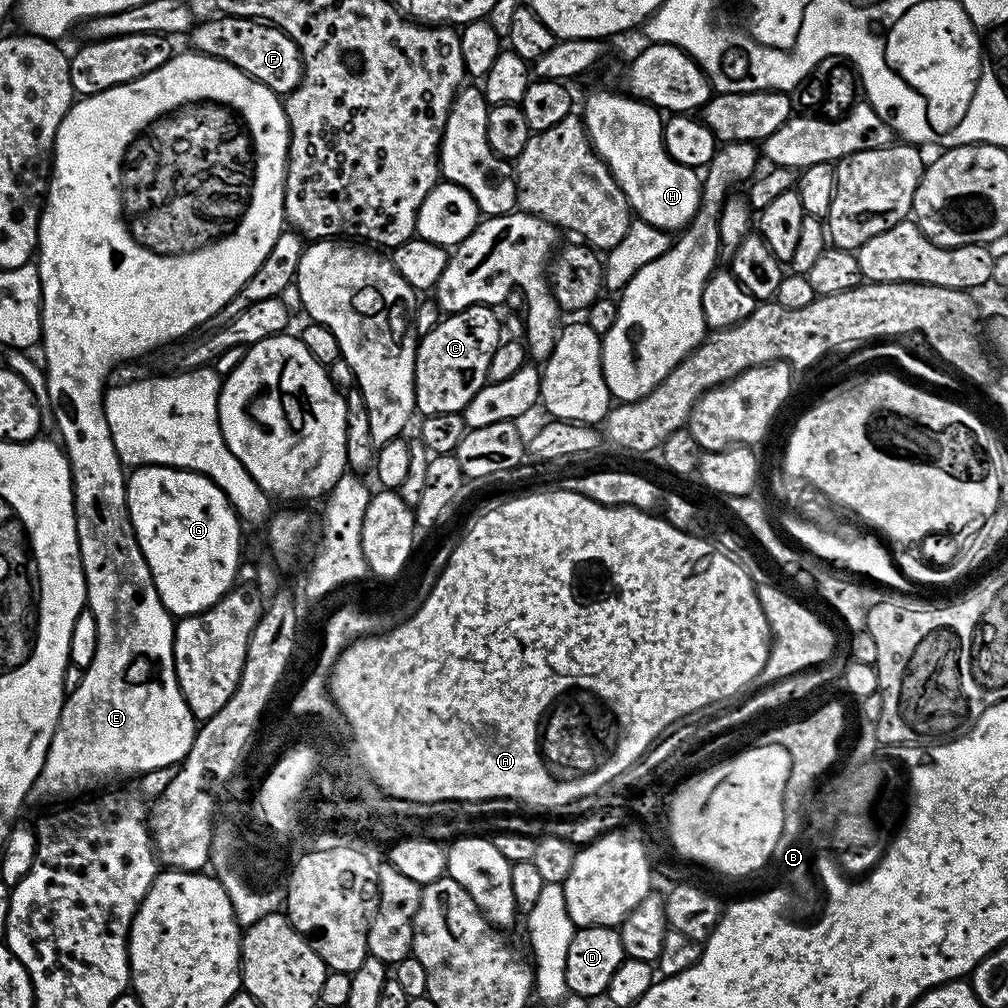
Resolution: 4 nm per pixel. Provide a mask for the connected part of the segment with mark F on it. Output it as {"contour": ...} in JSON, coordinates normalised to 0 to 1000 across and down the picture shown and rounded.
{"contour":[[[217,14],[211,20],[202,20],[191,23],[189,32],[186,33],[189,51],[198,52],[208,58],[216,58],[220,62],[228,62],[228,65],[236,65],[236,69],[243,71],[248,77],[260,81],[269,91],[275,95],[285,96],[298,84],[302,76],[302,62],[298,59],[298,48],[282,31],[273,28],[270,24],[260,20],[249,20],[246,16],[232,16],[229,14]]]}

